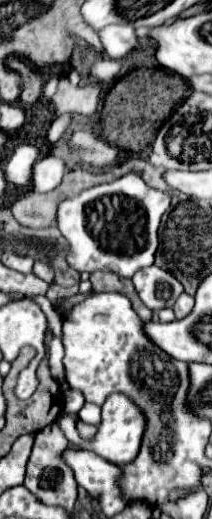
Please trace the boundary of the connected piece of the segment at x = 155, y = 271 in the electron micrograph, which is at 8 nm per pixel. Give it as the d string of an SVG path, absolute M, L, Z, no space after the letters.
M156 265L138 271L132 277L132 283L134 283L136 293L142 299L142 303L152 311L174 307L176 299L184 291L182 285L178 283L178 279L174 279L168 271L158 269Z

